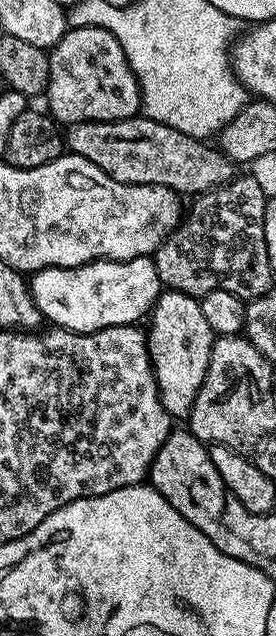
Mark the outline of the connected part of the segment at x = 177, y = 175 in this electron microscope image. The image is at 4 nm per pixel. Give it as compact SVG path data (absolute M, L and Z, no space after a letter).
M144 114L114 123L85 122L70 125L65 144L72 155L87 158L104 173L124 184L167 186L181 196L198 196L233 180L236 165L221 149L155 122Z

